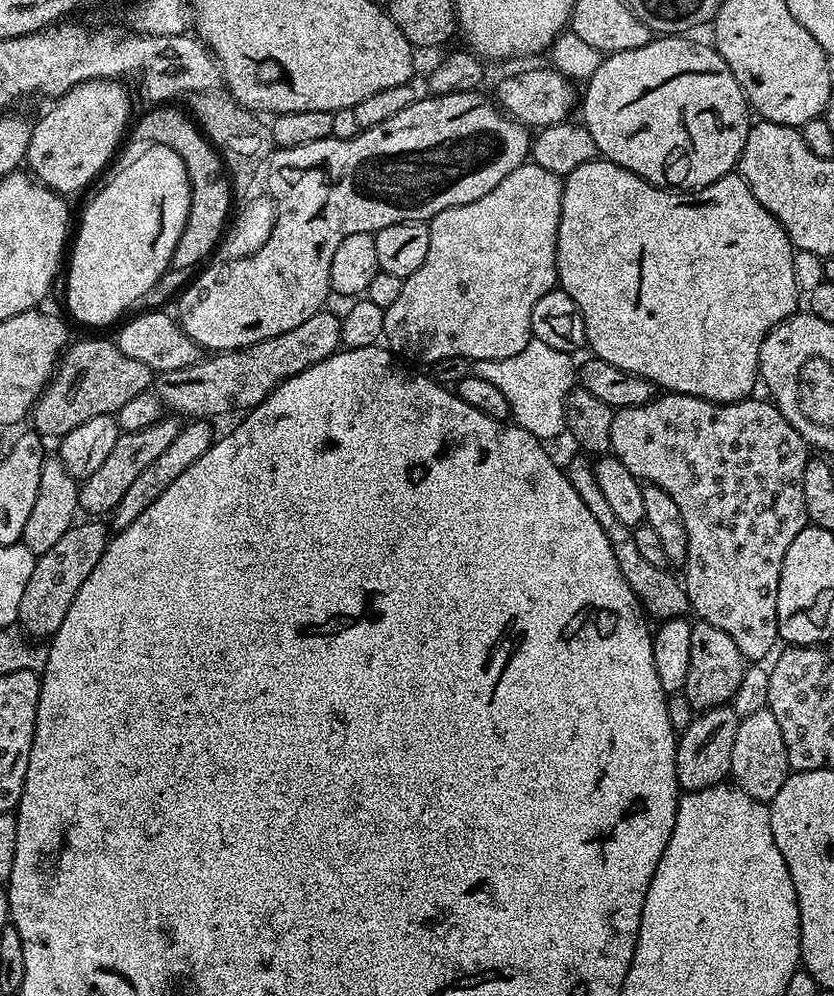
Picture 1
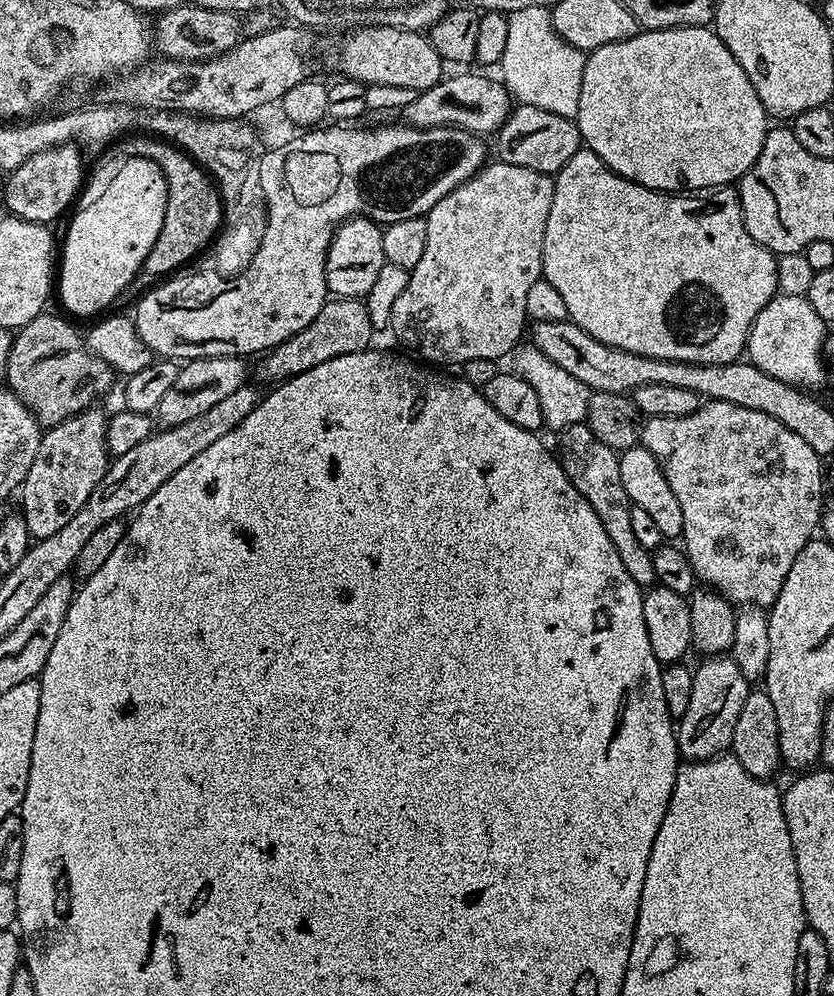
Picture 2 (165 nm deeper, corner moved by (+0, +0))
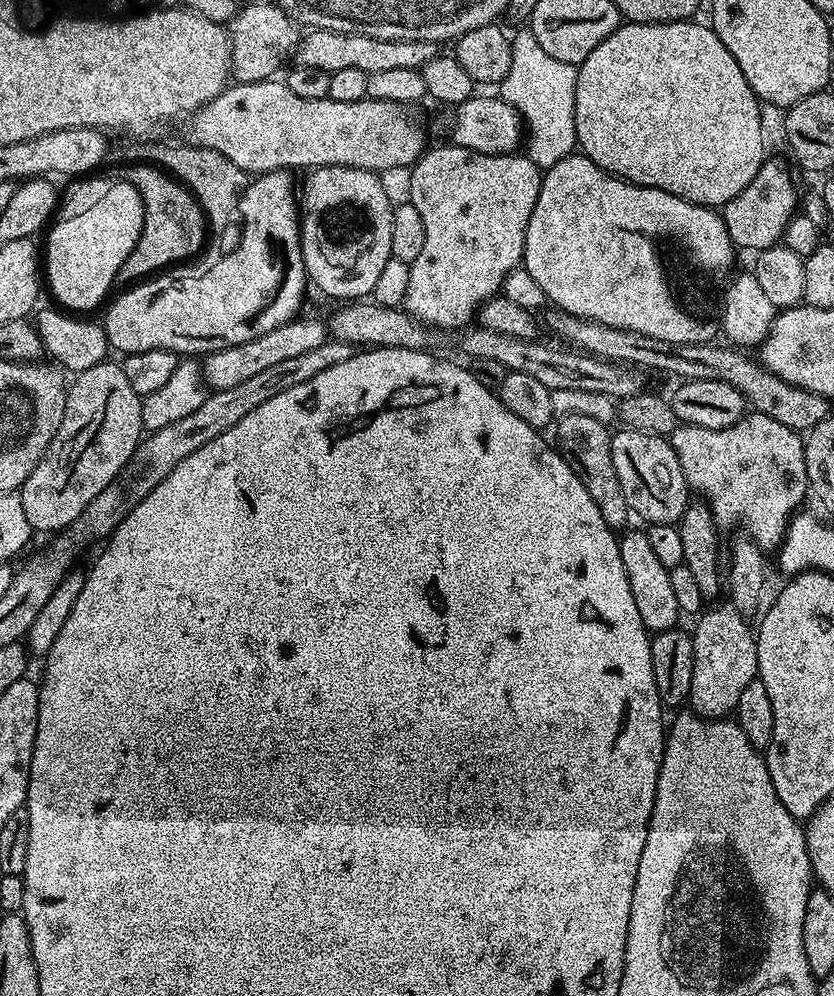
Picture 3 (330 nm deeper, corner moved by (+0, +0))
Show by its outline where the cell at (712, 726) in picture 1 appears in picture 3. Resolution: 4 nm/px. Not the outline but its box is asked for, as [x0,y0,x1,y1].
[687,603,758,720]

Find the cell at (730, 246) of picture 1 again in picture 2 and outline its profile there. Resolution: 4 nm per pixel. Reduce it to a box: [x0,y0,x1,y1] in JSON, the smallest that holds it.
[542,146,778,364]

